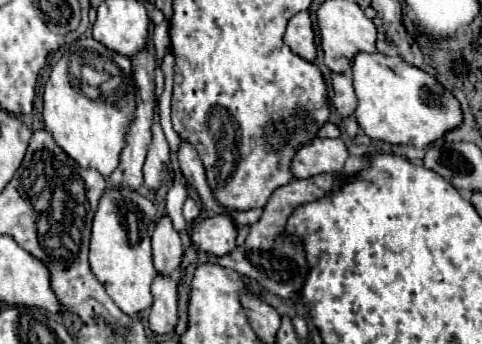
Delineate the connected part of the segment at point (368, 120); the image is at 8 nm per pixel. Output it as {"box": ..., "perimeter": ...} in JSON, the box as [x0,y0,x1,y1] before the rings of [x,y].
{"box":[352,51,462,149],"perimeter":[[[360,51],[354,55],[352,75],[358,99],[354,117],[360,129],[372,139],[392,145],[414,145],[422,149],[462,123],[462,111],[454,95],[432,75],[408,65],[398,55]]]}

